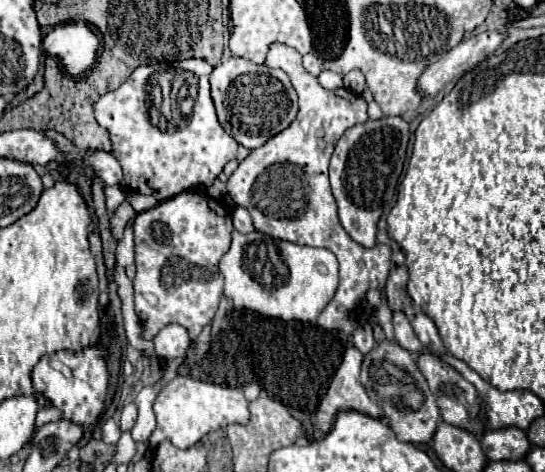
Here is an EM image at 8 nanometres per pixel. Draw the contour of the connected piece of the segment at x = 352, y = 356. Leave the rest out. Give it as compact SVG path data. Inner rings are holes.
M349 343L343 353L343 361L337 367L337 371L329 383L329 389L327 389L325 397L321 399L319 409L315 413L317 427L321 429L321 433L329 433L333 419L339 411L355 409L355 411L361 411L371 417L383 415L381 407L369 399L367 391L359 383L361 361L363 361L363 355L353 347L353 343Z

